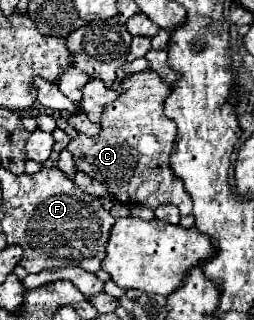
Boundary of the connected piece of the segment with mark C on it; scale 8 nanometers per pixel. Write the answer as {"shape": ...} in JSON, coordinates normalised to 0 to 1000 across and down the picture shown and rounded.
{"shape":[[[575,219],[504,238],[480,275],[488,281],[472,288],[472,306],[409,338],[394,375],[402,394],[394,419],[378,431],[307,419],[307,431],[291,431],[260,469],[283,475],[283,488],[299,494],[307,531],[354,544],[386,569],[409,569],[457,625],[567,638],[575,650],[598,656],[614,656],[638,638],[693,638],[709,650],[709,669],[740,675],[756,663],[756,625],[724,594],[717,563],[669,525],[669,469],[685,456],[685,413],[677,413],[677,375],[646,363],[646,313],[677,288],[677,269],[646,263],[646,250],[606,219]]]}

